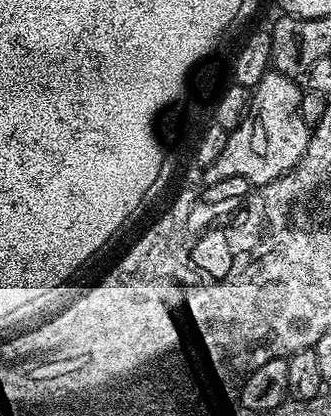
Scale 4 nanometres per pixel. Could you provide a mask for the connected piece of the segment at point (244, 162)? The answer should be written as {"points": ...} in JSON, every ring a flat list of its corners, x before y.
{"points":[[268,74,255,86,246,114,228,133,221,155,202,169,204,185,233,175,241,176,253,186,267,184,290,173,302,161,312,133,299,112,303,90,295,86,273,86,272,78]]}

